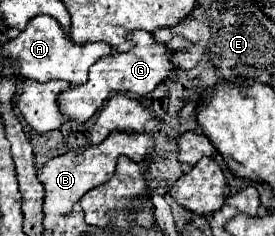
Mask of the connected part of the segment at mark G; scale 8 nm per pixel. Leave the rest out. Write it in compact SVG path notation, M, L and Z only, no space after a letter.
M143 30L131 34L131 40L135 42L133 50L125 54L113 54L111 58L101 58L91 66L91 76L87 84L73 86L71 90L63 92L63 98L59 98L59 106L67 118L87 122L97 110L103 108L109 96L117 92L129 92L137 98L147 98L159 84L163 84L171 76L171 70L175 68L171 60L173 52L165 44L155 42L153 34Z

